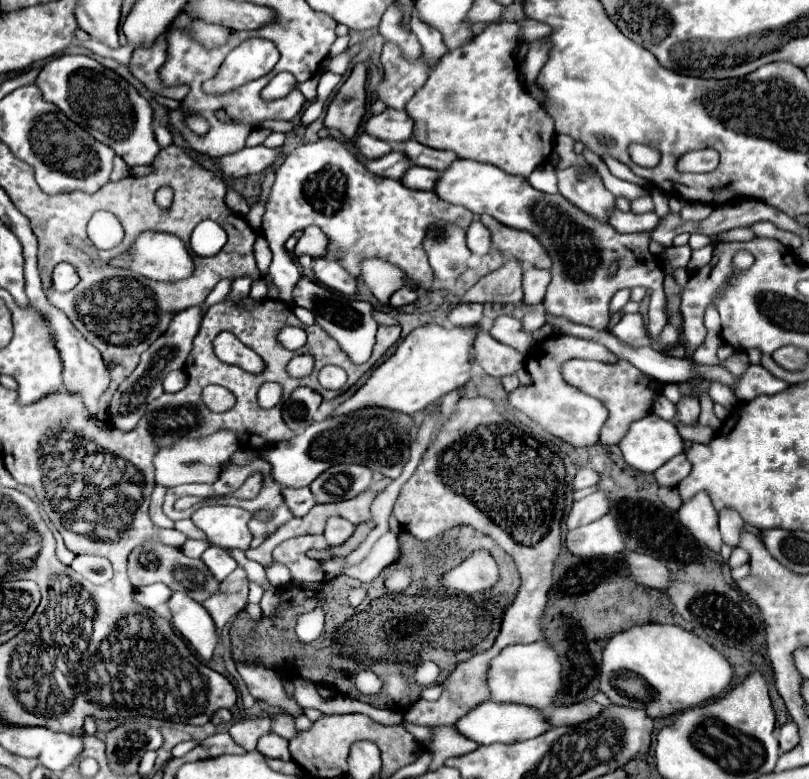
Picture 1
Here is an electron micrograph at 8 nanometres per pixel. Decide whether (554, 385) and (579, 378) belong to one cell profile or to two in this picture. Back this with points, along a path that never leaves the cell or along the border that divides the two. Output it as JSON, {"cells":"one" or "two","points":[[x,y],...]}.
{"cells":"two","points":[[598,399],[588,396],[585,392],[580,392],[577,388],[565,383],[561,367],[568,360],[573,359],[602,362]]}

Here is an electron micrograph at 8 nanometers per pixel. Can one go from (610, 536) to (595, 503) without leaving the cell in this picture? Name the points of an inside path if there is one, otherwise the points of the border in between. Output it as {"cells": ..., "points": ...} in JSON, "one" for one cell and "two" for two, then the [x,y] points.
{"cells":"two","points":[[569,531],[590,524],[590,522],[595,522],[610,512]]}

